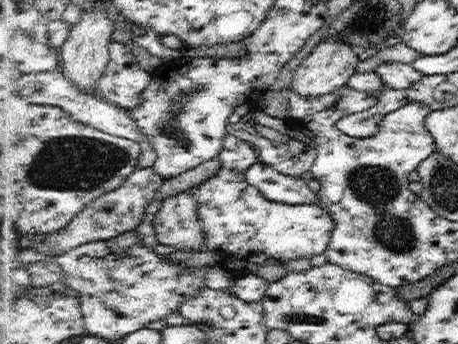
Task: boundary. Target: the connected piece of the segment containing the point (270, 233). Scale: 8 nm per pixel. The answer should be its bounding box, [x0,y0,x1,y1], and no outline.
[188,133,336,278]

